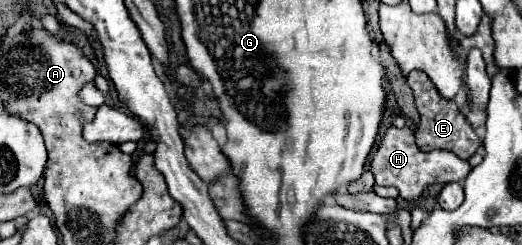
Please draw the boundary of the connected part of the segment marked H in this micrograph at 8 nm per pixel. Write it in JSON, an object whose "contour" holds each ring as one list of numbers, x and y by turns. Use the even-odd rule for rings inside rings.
{"contour":[[390,127,384,137,378,143,376,153,372,155,370,161,370,171,376,177,376,185,392,185,400,191,400,197,406,201,418,201,422,191,428,185,436,183,462,183,466,175,470,173,470,163,462,161,450,151,430,151,424,153,416,147,414,143,414,133,412,129,396,129]]}

